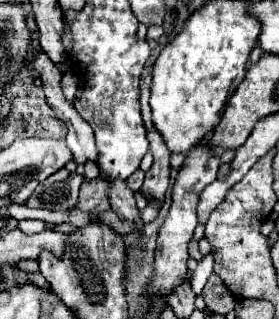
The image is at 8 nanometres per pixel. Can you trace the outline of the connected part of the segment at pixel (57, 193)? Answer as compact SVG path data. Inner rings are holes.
M66 168L52 174L36 186L34 194L26 200L30 208L50 208L50 210L68 210L78 202L78 190L84 178L76 172L68 172Z

